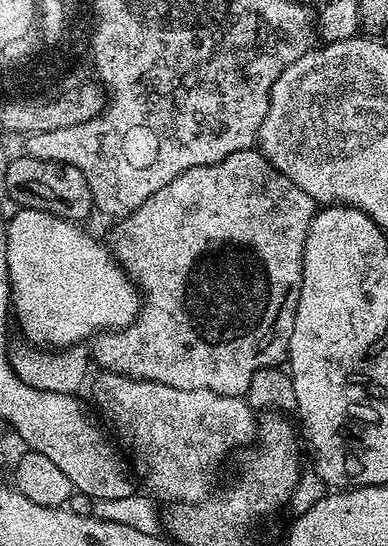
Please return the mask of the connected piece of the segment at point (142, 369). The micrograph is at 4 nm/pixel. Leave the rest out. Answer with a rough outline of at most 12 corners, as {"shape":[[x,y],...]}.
{"shape":[[255,147],[115,221],[101,369],[243,397],[318,205]]}

